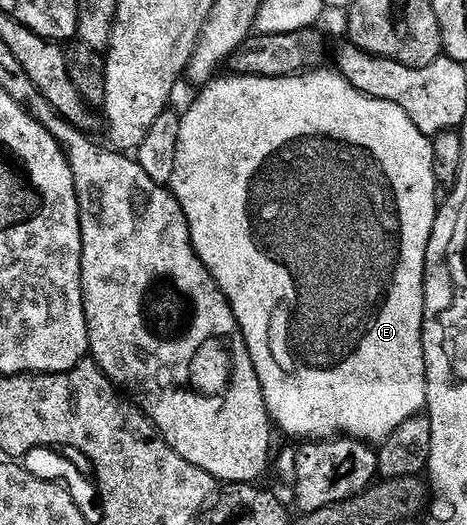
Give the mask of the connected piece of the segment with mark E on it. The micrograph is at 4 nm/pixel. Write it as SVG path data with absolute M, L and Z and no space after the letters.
M313 68L308 72L298 74L287 74L281 78L265 78L262 75L255 74L238 74L236 76L218 77L216 80L208 83L200 91L201 94L189 106L189 111L185 115L180 115L179 125L177 128L177 146L173 153L173 175L169 177L168 185L171 187L171 193L177 198L177 203L183 208L187 216L187 224L191 232L191 240L199 260L211 272L211 276L216 280L217 286L225 293L225 300L233 309L233 315L237 321L237 327L241 329L241 334L245 338L245 346L249 350L249 355L253 361L253 367L257 373L257 379L261 385L261 391L265 397L265 406L269 410L269 416L274 427L277 426L285 434L298 434L301 440L309 440L314 436L352 436L358 440L370 440L378 434L384 436L395 432L399 424L403 424L409 418L416 418L426 409L425 404L425 353L421 347L421 327L423 325L423 307L424 307L424 274L425 274L425 252L428 246L428 237L432 232L432 225L435 224L436 214L439 209L439 199L437 193L439 187L435 180L433 171L433 144L432 141L415 128L415 124L395 104L387 100L378 98L369 98L365 94L359 93L352 84L340 74L332 69Z

